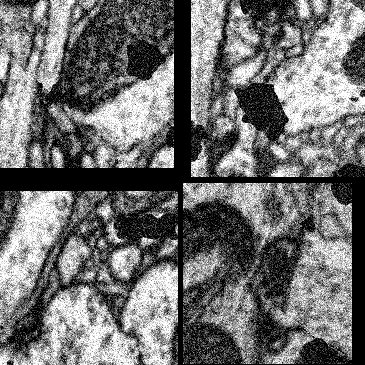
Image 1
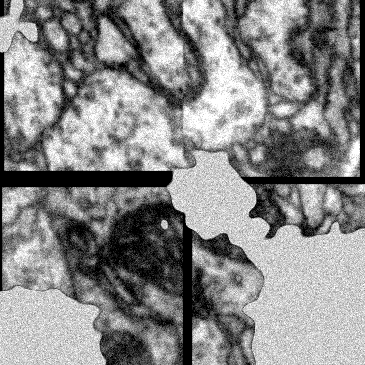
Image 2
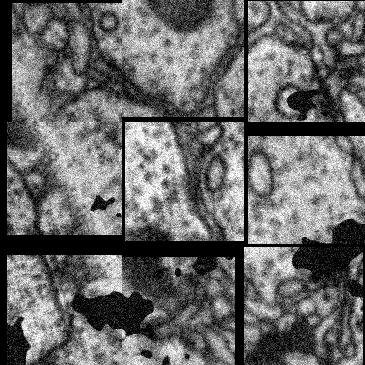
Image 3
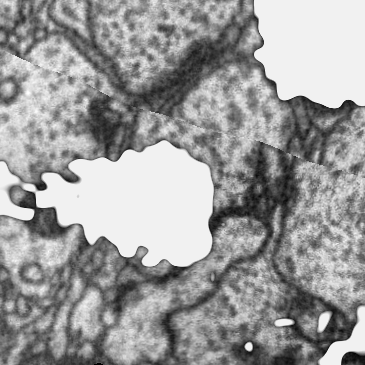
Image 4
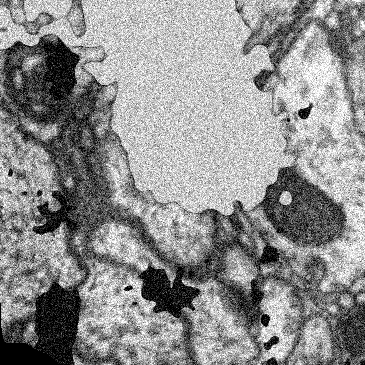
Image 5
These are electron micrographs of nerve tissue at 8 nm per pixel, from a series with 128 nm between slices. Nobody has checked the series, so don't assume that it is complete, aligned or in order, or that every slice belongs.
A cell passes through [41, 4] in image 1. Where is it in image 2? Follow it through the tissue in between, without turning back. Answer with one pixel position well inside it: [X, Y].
[333, 203]

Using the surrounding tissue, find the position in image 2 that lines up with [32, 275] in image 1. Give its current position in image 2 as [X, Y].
[158, 65]

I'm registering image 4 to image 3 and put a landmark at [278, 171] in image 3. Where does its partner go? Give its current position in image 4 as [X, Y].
[27, 146]

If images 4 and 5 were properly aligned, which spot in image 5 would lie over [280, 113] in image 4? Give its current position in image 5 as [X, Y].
[96, 120]

